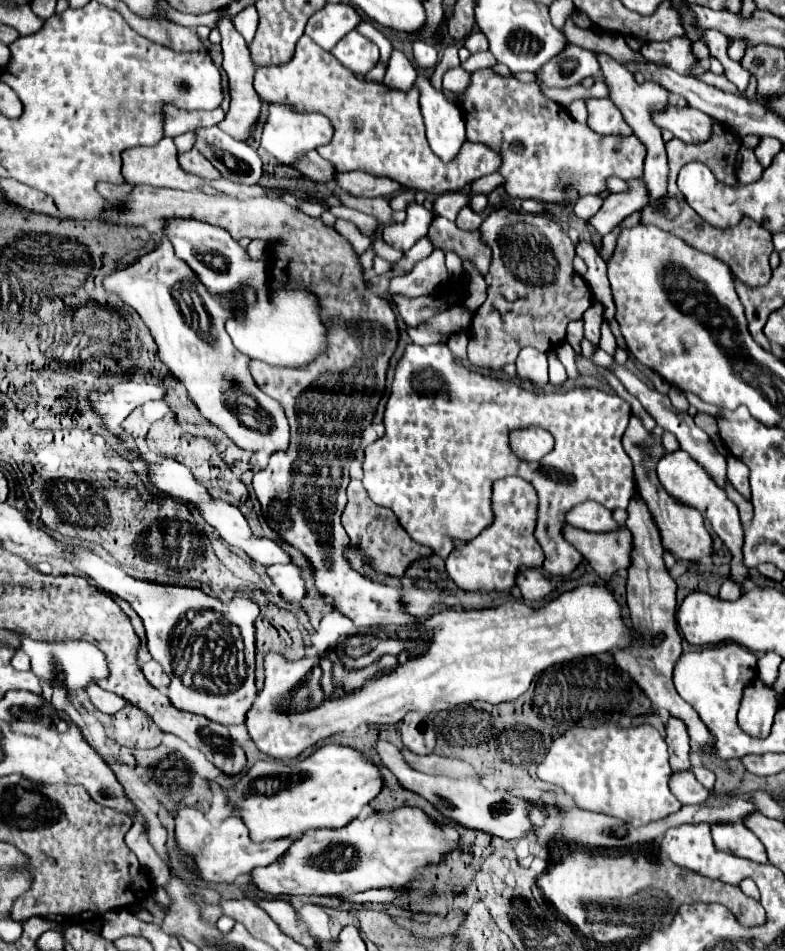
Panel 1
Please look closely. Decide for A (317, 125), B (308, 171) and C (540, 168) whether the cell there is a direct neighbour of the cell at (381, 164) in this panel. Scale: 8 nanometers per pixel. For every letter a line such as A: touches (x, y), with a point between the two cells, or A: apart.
A: touches (310, 111)
B: touches (325, 159)
C: touches (488, 147)

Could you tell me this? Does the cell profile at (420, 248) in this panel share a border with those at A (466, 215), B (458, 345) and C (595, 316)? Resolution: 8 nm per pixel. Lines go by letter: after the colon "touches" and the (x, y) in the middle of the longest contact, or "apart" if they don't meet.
A: apart
B: apart
C: apart

